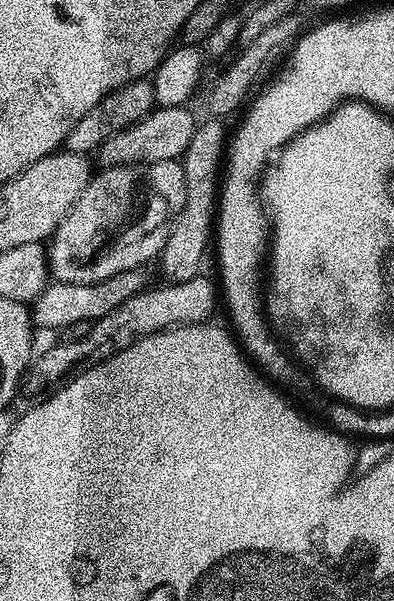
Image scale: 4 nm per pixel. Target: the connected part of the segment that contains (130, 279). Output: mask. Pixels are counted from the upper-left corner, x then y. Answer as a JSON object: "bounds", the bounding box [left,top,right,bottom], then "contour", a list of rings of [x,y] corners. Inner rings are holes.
{"bounds":[31,268,146,331],"contour":[[[144,268],[119,271],[119,275],[111,275],[99,283],[63,283],[62,281],[53,281],[46,285],[45,290],[31,302],[33,324],[38,330],[57,329],[57,331],[63,331],[71,323],[83,323],[84,321],[92,323],[98,321],[103,315],[111,315],[111,311],[115,311],[115,307],[119,307],[119,303],[131,299],[131,295],[135,295],[146,288],[145,272]]]}

